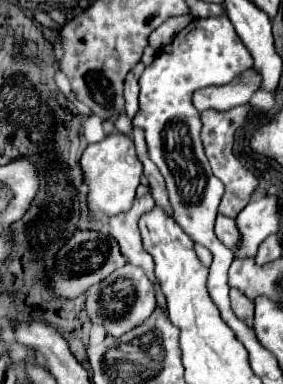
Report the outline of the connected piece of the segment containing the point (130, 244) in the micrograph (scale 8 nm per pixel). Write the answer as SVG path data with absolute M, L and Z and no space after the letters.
M151 194L143 196L143 198L135 198L135 204L129 212L113 216L107 220L109 228L111 228L111 236L119 242L121 254L127 258L129 264L143 268L143 272L147 274L147 278L151 278L153 286L155 286L155 298L157 298L157 306L167 314L167 300L163 298L163 292L159 290L159 284L155 282L155 264L153 258L143 250L143 240L139 238L139 218L143 214L147 214L147 210L151 210L153 206L153 198Z

